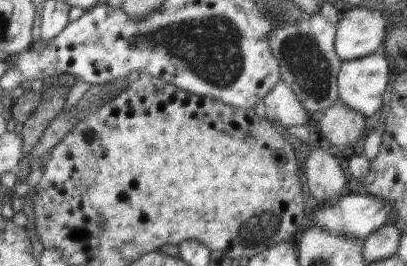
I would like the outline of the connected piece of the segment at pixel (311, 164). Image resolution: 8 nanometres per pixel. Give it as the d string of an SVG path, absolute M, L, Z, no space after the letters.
M314 145L304 166L311 196L317 204L331 203L344 192L348 175L341 170L339 159Z

